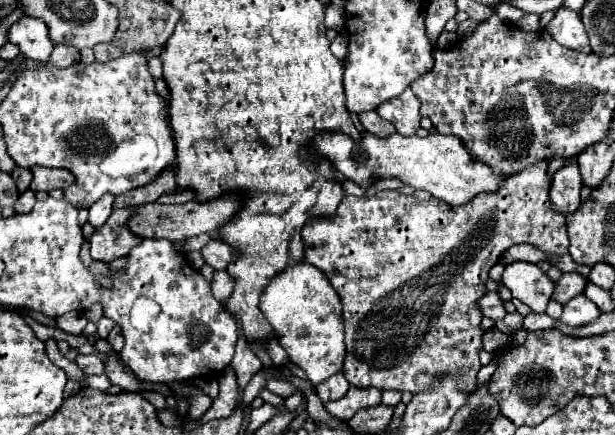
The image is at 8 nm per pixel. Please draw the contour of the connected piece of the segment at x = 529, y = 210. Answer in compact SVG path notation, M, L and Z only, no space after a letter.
M538 162L536 166L528 166L522 172L510 176L496 194L480 194L462 206L448 206L446 202L440 202L438 198L416 200L414 196L406 196L400 190L380 190L372 196L362 196L362 198L346 196L340 202L336 216L310 220L308 226L302 230L302 238L306 244L304 260L312 266L318 266L318 270L322 270L326 274L328 282L332 284L332 288L338 292L338 296L342 300L342 306L344 306L342 320L344 320L344 328L346 328L346 358L344 358L342 372L344 372L346 380L360 388L374 386L378 390L400 390L400 392L416 394L416 392L428 390L428 386L432 386L432 382L436 382L436 378L440 378L440 374L454 374L456 370L460 370L460 374L462 374L460 386L464 386L464 390L468 390L468 392L474 392L476 390L476 374L482 368L478 352L482 350L482 334L484 334L484 330L480 328L482 314L480 314L480 306L476 306L476 302L486 294L484 284L488 280L490 268L498 262L500 254L514 244L528 242L528 244L544 250L546 254L558 254L558 256L568 252L570 240L566 234L566 218L552 210L550 200L548 200L548 190L550 190L548 162Z

